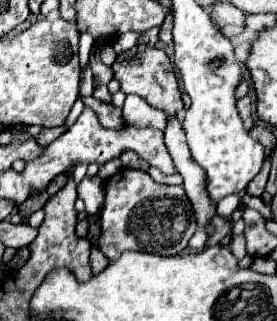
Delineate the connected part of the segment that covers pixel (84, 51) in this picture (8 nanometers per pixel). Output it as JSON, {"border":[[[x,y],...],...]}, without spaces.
{"border":[[[90,34],[80,35],[78,56],[79,56],[81,73],[89,63],[90,53],[94,46],[95,46],[95,41],[92,35]]]}

